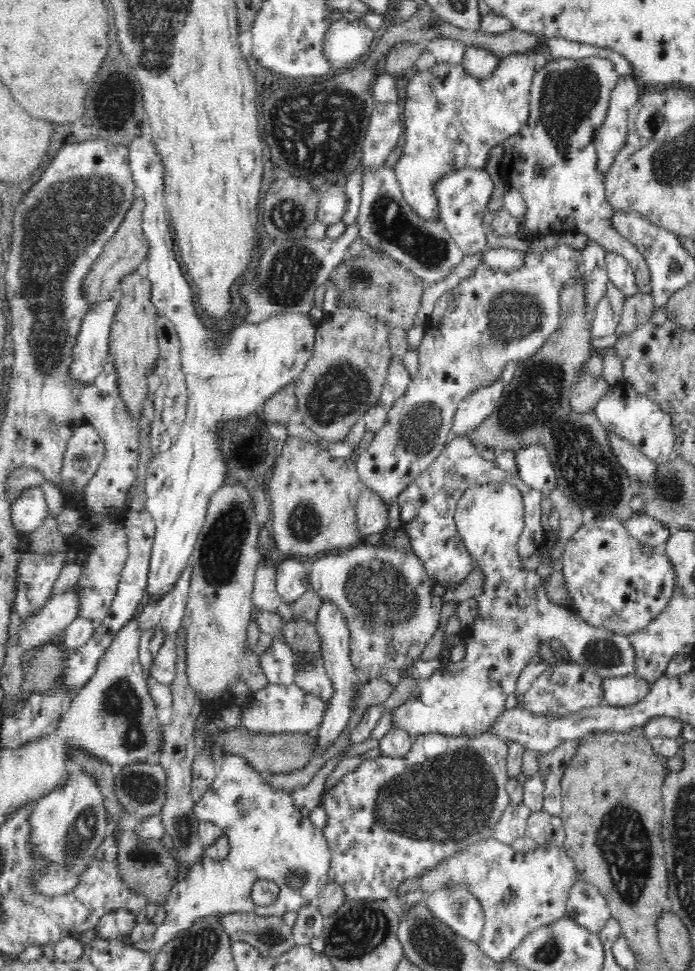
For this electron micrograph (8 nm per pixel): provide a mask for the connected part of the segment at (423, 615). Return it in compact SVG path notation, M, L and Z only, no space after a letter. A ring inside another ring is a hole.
M359 542L353 548L340 550L338 554L320 554L309 564L308 574L313 590L321 598L333 600L342 609L349 624L350 658L359 680L367 683L370 678L382 678L397 684L402 678L402 668L418 657L429 639L436 632L442 599L432 595L433 583L423 563L411 548L381 548Z

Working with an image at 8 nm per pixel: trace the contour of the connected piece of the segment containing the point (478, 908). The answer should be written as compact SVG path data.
M453 882L434 888L427 896L426 909L458 938L480 944L484 936L485 911L480 899L470 892L468 882Z

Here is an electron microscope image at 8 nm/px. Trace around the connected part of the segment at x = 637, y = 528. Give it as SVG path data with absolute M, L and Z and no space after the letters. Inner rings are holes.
M641 514L624 523L629 535L652 548L661 548L671 533L664 523Z

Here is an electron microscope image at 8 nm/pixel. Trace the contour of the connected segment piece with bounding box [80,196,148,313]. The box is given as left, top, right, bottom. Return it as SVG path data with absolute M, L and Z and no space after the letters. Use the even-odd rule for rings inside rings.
M144 196L140 200L133 200L116 232L105 244L98 258L90 264L88 272L86 272L84 278L82 278L80 297L82 297L82 301L86 301L86 313L90 312L98 303L115 300L118 280L120 280L126 272L130 272L130 270L134 270L134 268L137 269L140 263L145 259L148 248L142 226L144 207Z

